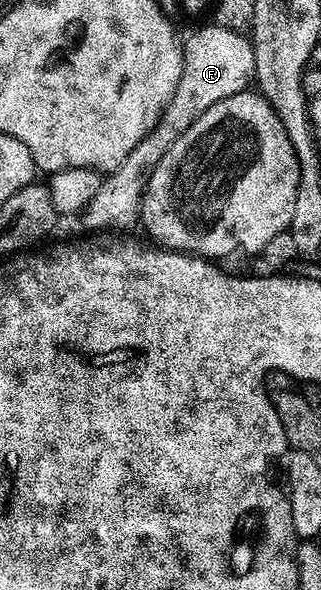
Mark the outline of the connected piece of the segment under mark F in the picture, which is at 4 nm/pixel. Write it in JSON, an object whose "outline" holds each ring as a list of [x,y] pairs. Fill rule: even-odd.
{"outline":[[[209,24],[194,31],[188,39],[185,37],[182,49],[182,76],[158,124],[150,128],[150,132],[141,142],[134,144],[134,152],[126,156],[124,163],[101,181],[98,196],[94,196],[87,210],[83,211],[82,218],[88,221],[88,226],[92,229],[89,231],[131,231],[128,229],[140,222],[140,205],[144,199],[146,184],[154,168],[158,168],[158,160],[162,160],[162,156],[166,156],[166,152],[174,148],[174,140],[178,140],[178,136],[182,136],[182,132],[186,132],[186,128],[190,128],[190,124],[194,124],[194,120],[198,120],[198,116],[202,116],[206,108],[253,85],[256,65],[252,39],[247,33]]]}

